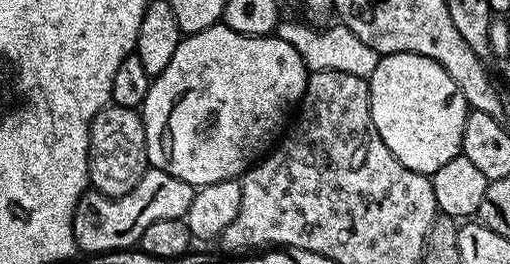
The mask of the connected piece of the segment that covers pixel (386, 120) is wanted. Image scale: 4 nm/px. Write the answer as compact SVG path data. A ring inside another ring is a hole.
M384 54L377 68L373 69L369 85L373 124L381 140L385 140L385 148L389 148L389 152L393 152L393 156L397 156L405 168L430 176L437 172L437 168L449 164L449 160L460 157L469 107L457 84L453 84L453 76L449 76L449 72L445 72L437 60L416 54Z

